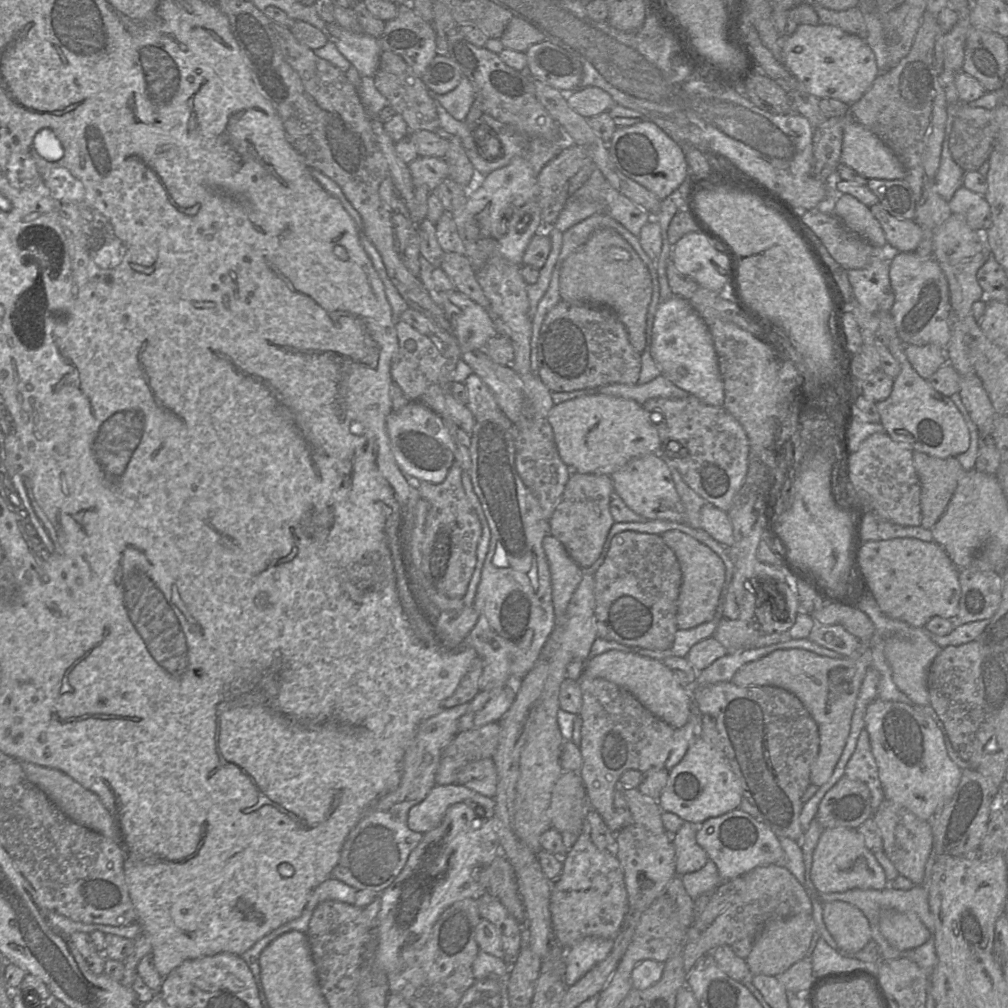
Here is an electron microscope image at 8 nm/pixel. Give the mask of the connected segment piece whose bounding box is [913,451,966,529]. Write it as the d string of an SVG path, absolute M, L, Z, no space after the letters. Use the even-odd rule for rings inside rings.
M914 451L913 463L921 484L921 525L931 529L945 512L966 470L957 457L937 458Z

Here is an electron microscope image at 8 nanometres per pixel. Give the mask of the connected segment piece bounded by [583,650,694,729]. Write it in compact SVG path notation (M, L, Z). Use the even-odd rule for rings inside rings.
M611 650L589 658L583 673L588 677L604 678L632 693L653 715L674 729L683 727L689 720L693 707L693 694L676 679L674 672L663 661L636 653Z

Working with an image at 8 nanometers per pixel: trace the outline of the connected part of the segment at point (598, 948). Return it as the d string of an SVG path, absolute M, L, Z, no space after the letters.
M586 937L570 947L566 953L566 985L575 985L595 965L612 951L614 940Z

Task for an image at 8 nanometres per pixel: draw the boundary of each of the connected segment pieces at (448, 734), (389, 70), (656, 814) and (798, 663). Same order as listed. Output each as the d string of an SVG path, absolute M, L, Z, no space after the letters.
M464 703L444 709L420 723L414 739L405 752L399 785L379 798L351 830L330 878L357 890L370 890L378 895L394 882L404 868L410 853L423 837L423 834L408 828L408 813L434 788L435 774L442 751L457 735L459 719L466 713L468 706L469 703Z
M382 50L379 67L374 75L374 85L388 100L389 107L403 117L409 131L434 131L440 127L434 96L431 95L421 77L414 73L400 55Z
M617 782L617 788L622 790L632 814L632 821L645 827L654 834L664 834L666 829L662 821L663 810L658 800L641 793L640 790L625 787Z
M863 640L854 653L843 658L829 658L802 649L777 650L756 661L746 663L734 674L731 682L737 686L775 686L794 694L805 706L818 726L819 752L811 766L810 782L821 787L833 774L847 742L852 715L866 670L871 664L872 647L870 640Z

